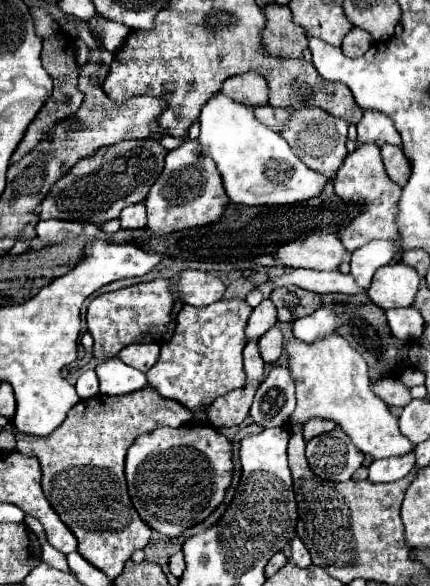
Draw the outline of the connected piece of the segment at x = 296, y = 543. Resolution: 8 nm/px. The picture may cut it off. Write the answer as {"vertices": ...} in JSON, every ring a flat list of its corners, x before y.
{"vertices":[[295,537,291,541,291,561,297,567,309,567,311,565,311,553,307,551,307,547,303,545,303,541,299,537]]}

